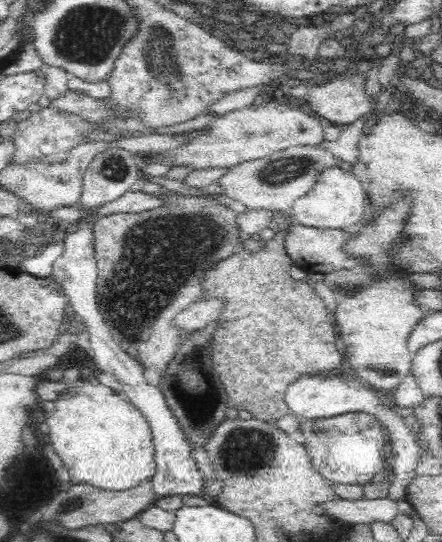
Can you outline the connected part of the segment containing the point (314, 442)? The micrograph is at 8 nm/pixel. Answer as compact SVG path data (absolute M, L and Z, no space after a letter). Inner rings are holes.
M355 412L317 421L303 420L299 434L316 471L332 484L365 484L375 480L377 472L390 472L390 462L383 452L386 441L383 427L371 414Z

